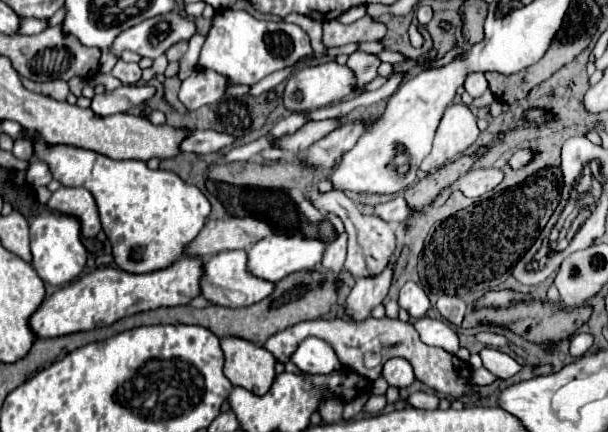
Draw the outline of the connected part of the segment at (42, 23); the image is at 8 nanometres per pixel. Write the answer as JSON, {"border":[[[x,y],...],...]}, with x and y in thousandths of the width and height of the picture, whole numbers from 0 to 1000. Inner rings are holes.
{"border":[[[44,42],[38,46],[38,60],[31,65],[31,79],[64,79],[77,65],[77,46],[61,46],[61,42]]]}

